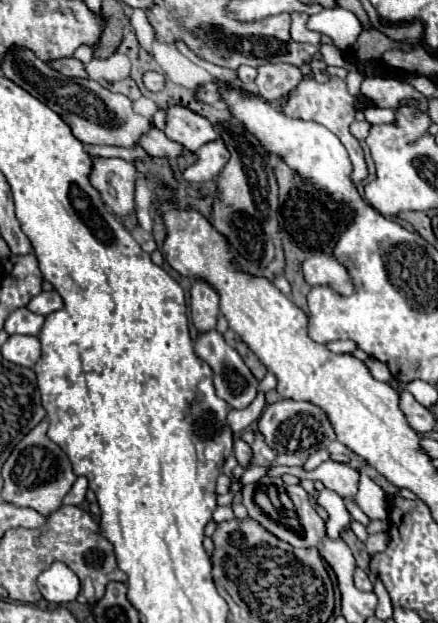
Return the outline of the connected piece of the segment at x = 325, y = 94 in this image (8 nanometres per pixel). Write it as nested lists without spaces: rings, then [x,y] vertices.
[[[303,78],[303,84],[299,84],[293,92],[291,92],[291,100],[287,100],[287,106],[283,108],[283,112],[291,118],[301,118],[301,120],[313,120],[313,122],[319,122],[323,124],[325,128],[329,128],[341,142],[343,146],[347,148],[349,152],[349,158],[353,162],[353,174],[351,174],[351,180],[355,184],[363,182],[367,178],[367,164],[365,164],[365,154],[363,154],[363,148],[359,144],[357,138],[351,136],[349,132],[349,126],[351,122],[355,120],[355,112],[365,106],[365,102],[357,96],[351,96],[347,92],[347,86],[341,78],[331,78],[327,84],[319,84],[317,80],[313,78]]]

